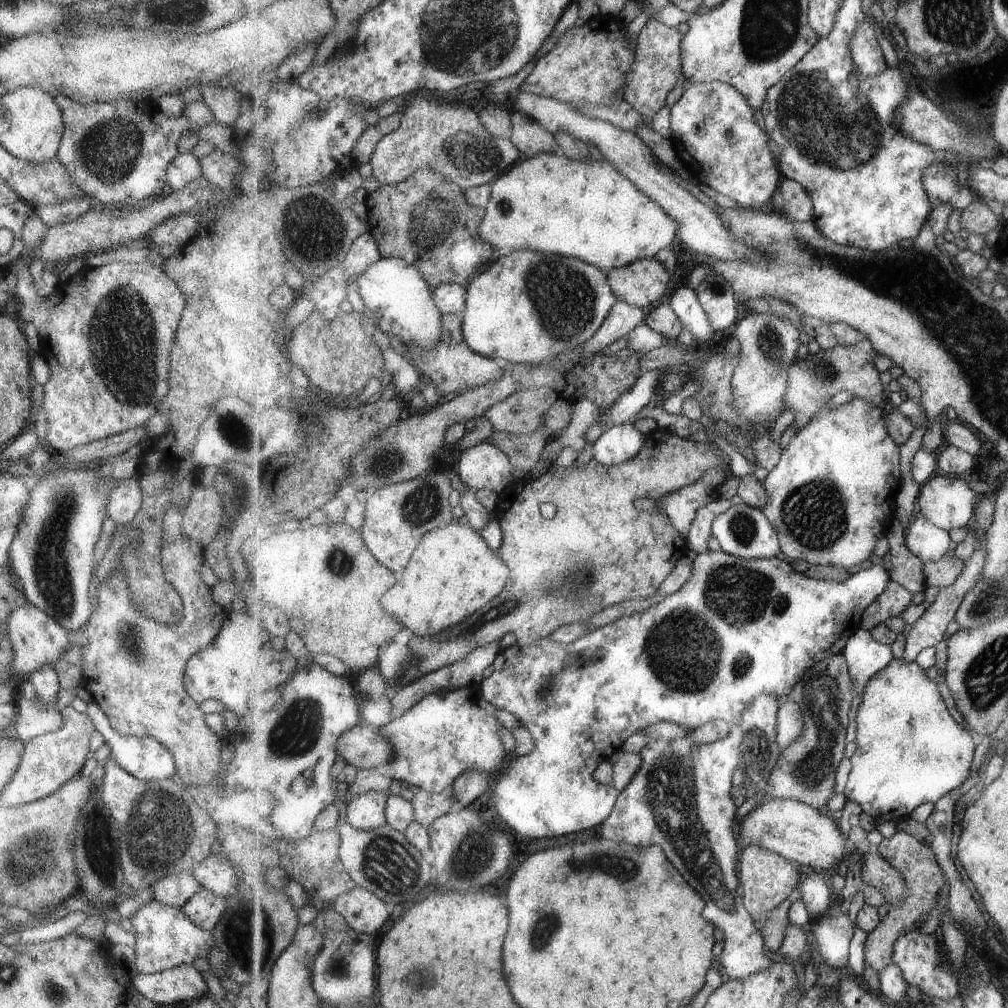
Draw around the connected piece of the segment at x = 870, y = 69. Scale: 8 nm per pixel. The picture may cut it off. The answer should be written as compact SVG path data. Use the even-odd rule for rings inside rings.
M866 20L851 42L854 62L865 77L881 75L888 70L875 29L870 21Z

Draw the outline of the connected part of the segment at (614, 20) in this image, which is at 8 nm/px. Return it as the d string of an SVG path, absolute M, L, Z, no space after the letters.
M598 13L595 17L591 18L590 20L587 20L587 22L584 25L581 25L580 27L571 27L565 34L557 40L557 44L555 44L553 50L549 51L546 55L542 56L537 62L535 62L535 66L533 70L531 71L530 75L521 83L521 92L527 91L528 93L535 93L538 95L542 95L545 97L552 97L555 99L558 99L559 101L563 101L564 103L570 103L571 105L576 105L579 107L583 102L588 102L589 104L602 104L606 107L611 107L612 105L617 104L617 99L620 96L620 93L622 93L622 98L625 99L623 96L624 94L624 88L626 87L626 84L628 83L628 76L632 72L633 65L636 63L636 60L638 59L638 52L637 52L637 44L633 46L631 44L631 38L629 38L629 34L625 34L627 32L627 22L619 16L615 15L609 15L609 14L602 14Z

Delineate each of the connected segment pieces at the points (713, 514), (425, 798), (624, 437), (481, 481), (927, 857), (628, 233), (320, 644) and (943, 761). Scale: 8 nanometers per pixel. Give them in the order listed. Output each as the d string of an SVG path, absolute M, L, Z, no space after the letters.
M718 499L697 510L692 529L686 537L687 546L690 551L695 551L699 554L710 550L709 540L713 536L713 522L723 512L730 510L732 506L730 500Z
M449 786L448 790L441 793L416 789L411 802L415 810L415 821L429 829L437 818L447 815L456 808L457 798L452 786Z
M634 424L617 425L605 431L592 444L591 460L605 468L625 464L641 453L645 442L646 436Z
M484 441L462 451L457 473L466 487L488 490L497 496L515 481L511 460L492 443Z
M899 831L892 838L883 839L877 851L903 874L907 882L907 896L903 896L899 904L885 904L881 923L868 934L866 940L865 961L878 974L887 968L887 964L894 962L893 952L897 940L918 930L923 920L940 907L940 892L946 889L947 881L933 848L907 832Z
M561 151L556 153L542 153L535 155L532 158L523 158L519 163L514 165L507 173L495 179L492 183L492 198L486 207L486 216L481 226L479 226L479 237L483 242L487 242L493 247L497 254L509 254L511 251L532 249L545 252L545 254L557 254L580 259L592 266L597 266L601 271L613 270L615 268L623 268L630 266L632 263L639 260L653 259L655 254L667 246L671 247L673 240L677 238L677 230L679 224L677 220L669 217L669 214L663 208L654 202L649 196L643 194L641 190L630 182L620 169L617 169L613 164L609 163L605 158L601 162L594 162L587 158L572 158Z
M345 523L331 524L331 528L329 524L313 526L289 534L267 525L244 530L237 553L237 567L243 602L254 610L264 611L276 627L285 626L289 620L291 628L305 640L308 652L335 656L345 662L354 675L376 667L385 644L393 642L393 638L404 629L400 620L381 606L383 594L398 584L400 576L395 578L389 568L383 568L381 562L377 562L377 558L369 552L361 530Z
M893 659L878 672L865 687L858 708L858 733L855 753L850 758L852 772L844 795L861 806L862 810L878 822L905 821L921 804L937 803L943 796L960 788L971 776L975 760L975 740L949 712L939 686L927 676L927 669L917 661Z

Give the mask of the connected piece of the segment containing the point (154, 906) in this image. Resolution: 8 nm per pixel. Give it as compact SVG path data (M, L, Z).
M153 898L129 918L135 933L133 966L139 973L158 973L177 965L191 965L195 958L207 957L208 950L216 947L210 931L189 922L179 908L164 905Z

